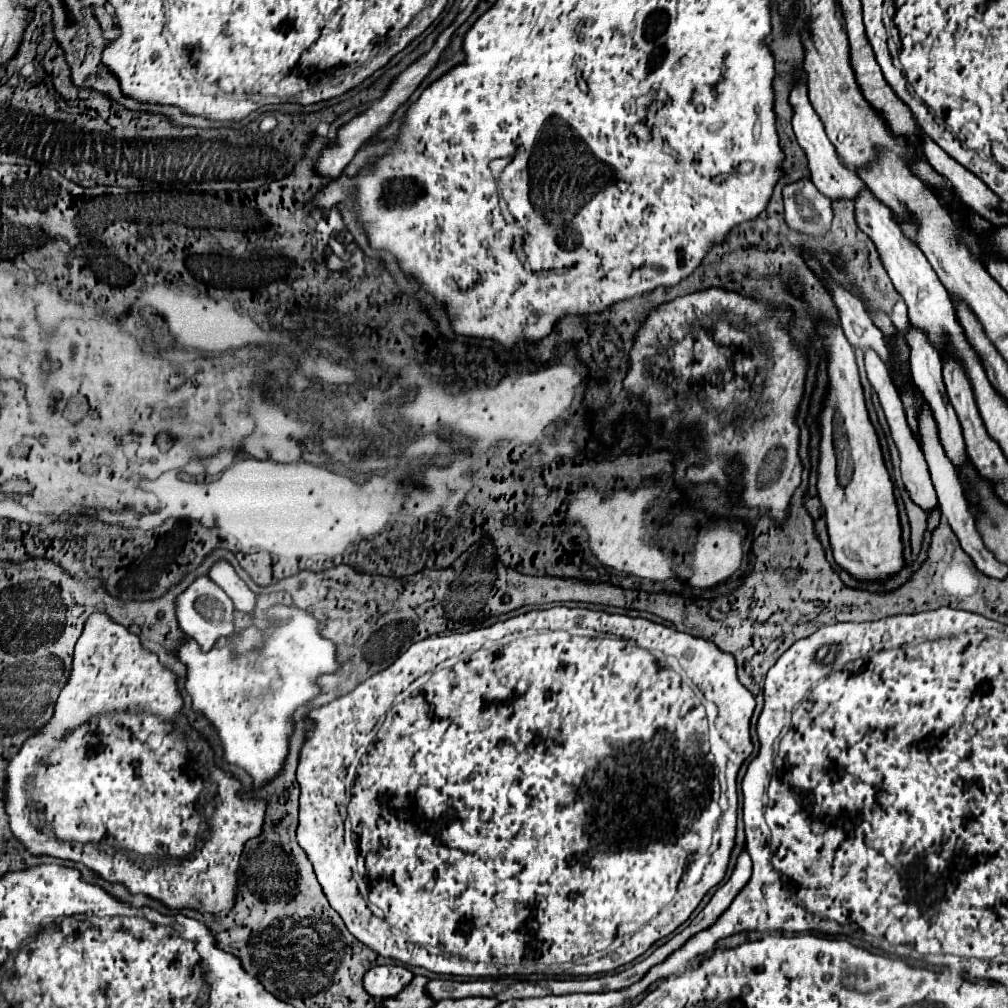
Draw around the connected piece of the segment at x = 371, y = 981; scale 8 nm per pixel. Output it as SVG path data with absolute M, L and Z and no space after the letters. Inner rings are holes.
M380 965L364 975L364 989L374 997L394 997L410 985L412 979L414 973L402 965Z

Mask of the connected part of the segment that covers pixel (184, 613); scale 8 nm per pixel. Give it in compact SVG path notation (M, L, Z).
M200 575L192 581L192 585L176 597L176 617L180 623L180 629L198 641L198 645L208 651L220 635L230 635L234 631L234 605L228 599L228 595L210 581L208 575Z

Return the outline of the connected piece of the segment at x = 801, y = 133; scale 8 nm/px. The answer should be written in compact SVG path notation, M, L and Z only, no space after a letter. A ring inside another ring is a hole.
M796 87L796 91L792 91L792 107L796 107L796 115L794 115L794 131L796 131L796 139L800 143L800 147L804 147L804 153L808 157L808 169L812 173L812 183L818 187L820 193L824 193L830 199L856 199L860 191L866 189L866 183L860 179L860 175L848 167L844 167L838 161L836 149L830 143L830 139L824 133L824 125L820 123L812 103L808 101L808 91L806 87Z

